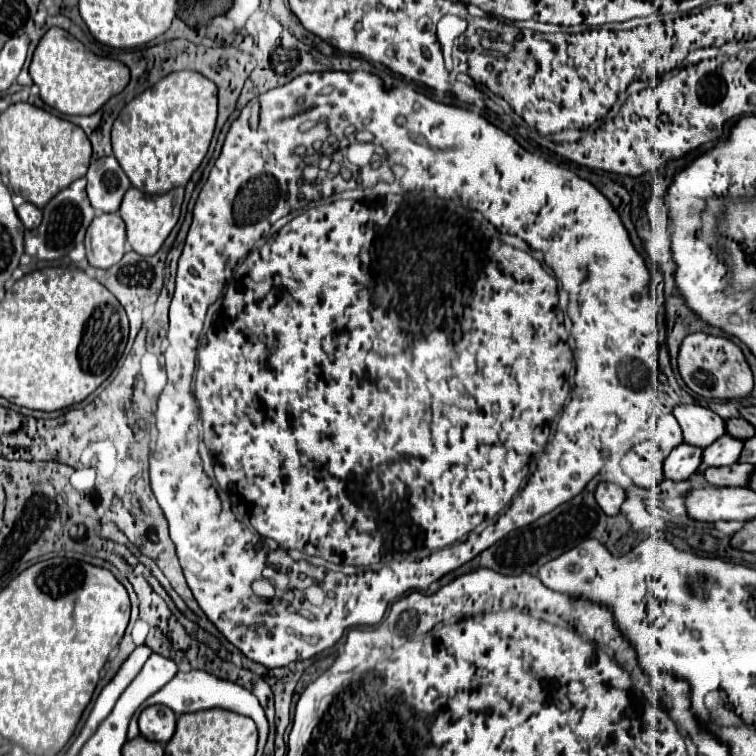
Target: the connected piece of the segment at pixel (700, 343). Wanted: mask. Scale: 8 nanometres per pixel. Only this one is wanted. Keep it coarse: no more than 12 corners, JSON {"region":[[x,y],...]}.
{"region":[[704,331],[684,337],[678,371],[704,399],[752,391],[740,347]]}

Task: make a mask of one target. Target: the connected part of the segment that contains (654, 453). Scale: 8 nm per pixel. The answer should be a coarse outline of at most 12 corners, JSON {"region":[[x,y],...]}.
{"region":[[656,443],[632,447],[622,471],[644,489],[662,479],[664,453]]}

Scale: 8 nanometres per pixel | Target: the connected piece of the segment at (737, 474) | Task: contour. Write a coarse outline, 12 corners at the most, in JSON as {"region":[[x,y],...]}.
{"region":[[754,465],[706,467],[698,475],[716,487],[746,487]]}

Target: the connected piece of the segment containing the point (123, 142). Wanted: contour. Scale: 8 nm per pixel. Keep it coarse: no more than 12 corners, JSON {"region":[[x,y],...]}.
{"region":[[176,71],[116,117],[112,149],[148,195],[208,153],[216,85]]}

